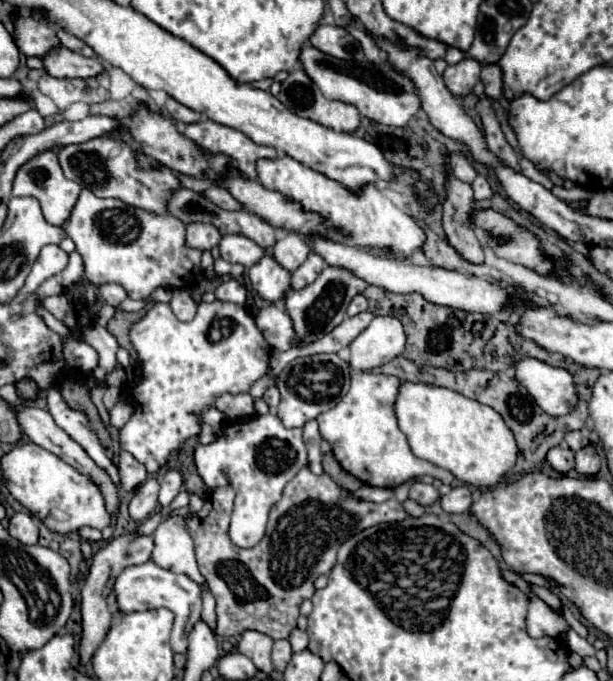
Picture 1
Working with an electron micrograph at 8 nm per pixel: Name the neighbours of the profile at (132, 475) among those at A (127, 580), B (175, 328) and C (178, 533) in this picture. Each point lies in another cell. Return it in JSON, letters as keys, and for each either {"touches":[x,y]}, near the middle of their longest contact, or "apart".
{"A":"apart","B":{"touches":[136,459]},"C":"apart"}

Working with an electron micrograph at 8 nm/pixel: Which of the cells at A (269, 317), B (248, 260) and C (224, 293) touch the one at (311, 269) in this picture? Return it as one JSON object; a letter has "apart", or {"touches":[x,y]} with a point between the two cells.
{"A":"apart","B":"apart","C":"apart"}

